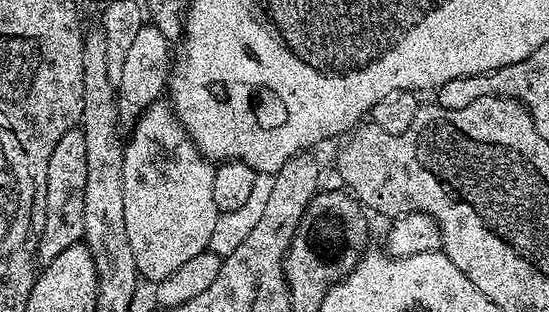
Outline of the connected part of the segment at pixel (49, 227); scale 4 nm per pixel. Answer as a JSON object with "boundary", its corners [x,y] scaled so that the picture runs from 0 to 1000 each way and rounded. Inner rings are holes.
{"boundary":[[[138,404],[115,426],[113,446],[93,487],[93,516],[86,516],[86,670],[78,747],[67,788],[77,846],[100,837],[100,824],[107,824],[115,798],[129,798],[129,785],[153,769],[151,606],[158,606],[158,449],[151,439],[146,404]]]}

